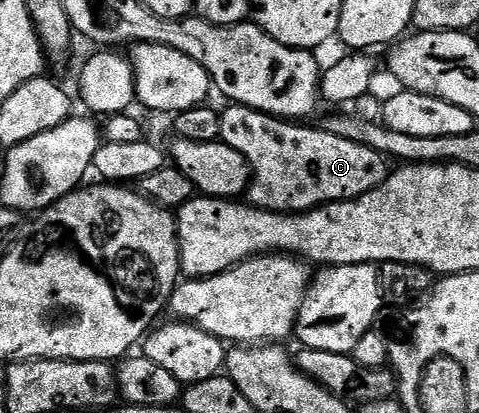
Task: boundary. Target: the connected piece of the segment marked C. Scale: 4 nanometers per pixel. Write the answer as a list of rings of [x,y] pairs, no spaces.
[[[231,103],[230,108],[221,109],[220,115],[220,140],[221,143],[232,146],[232,150],[240,150],[240,154],[244,154],[244,158],[250,167],[250,187],[248,189],[248,200],[253,207],[264,208],[268,212],[285,212],[287,214],[297,214],[299,212],[311,212],[313,208],[323,208],[325,204],[339,204],[341,200],[355,200],[364,194],[368,194],[372,190],[376,190],[376,186],[380,186],[386,181],[388,175],[387,157],[381,152],[372,150],[372,146],[364,146],[360,142],[348,142],[348,138],[336,138],[336,134],[328,134],[324,130],[320,130],[316,126],[310,126],[302,122],[291,122],[276,116],[270,116],[267,112],[257,112],[254,108],[245,108],[243,104]]]

